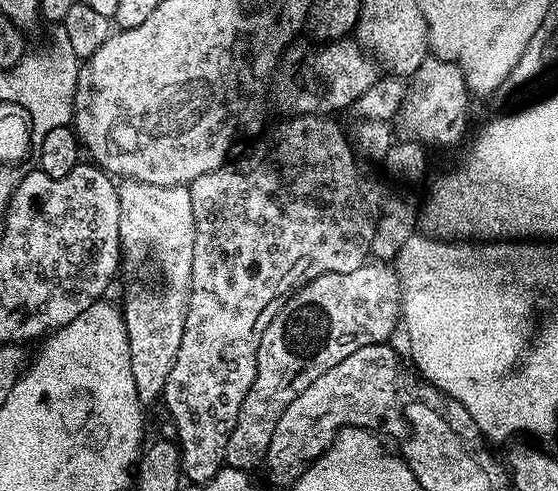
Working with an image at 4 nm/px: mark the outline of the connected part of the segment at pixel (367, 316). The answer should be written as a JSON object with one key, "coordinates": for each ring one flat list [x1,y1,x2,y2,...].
{"coordinates":[[359,269,350,275,322,275,313,279,307,287,301,287,295,295,291,295,276,317,264,329,264,337,260,337,260,349,256,357,256,377,252,381,252,389,244,397,240,405,240,413,226,446,225,466,235,467,241,471,253,472,253,467,263,466,268,445,272,441,272,432,280,422,280,417,316,377,324,377,328,369,340,365,344,357,352,357,365,347,376,347,387,342,386,339,400,323,400,296,398,293,398,277,393,270,366,271]]}

